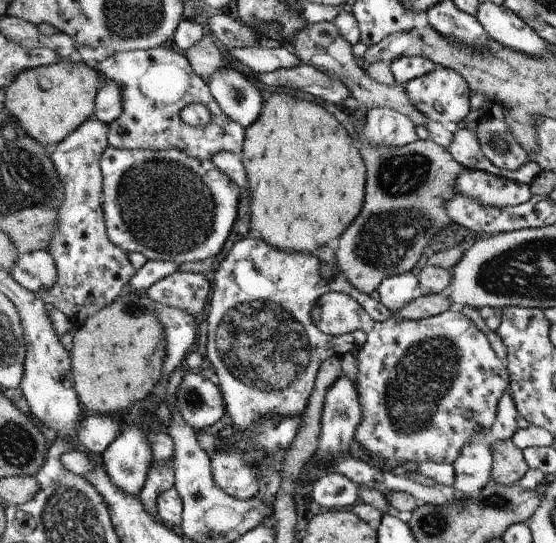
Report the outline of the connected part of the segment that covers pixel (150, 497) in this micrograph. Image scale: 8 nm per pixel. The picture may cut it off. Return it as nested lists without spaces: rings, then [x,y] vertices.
[[[174,460],[166,461],[164,465],[152,462],[152,467],[146,476],[146,485],[140,492],[140,501],[145,505],[146,511],[156,519],[162,522],[162,517],[158,515],[158,495],[168,491],[175,484]]]

